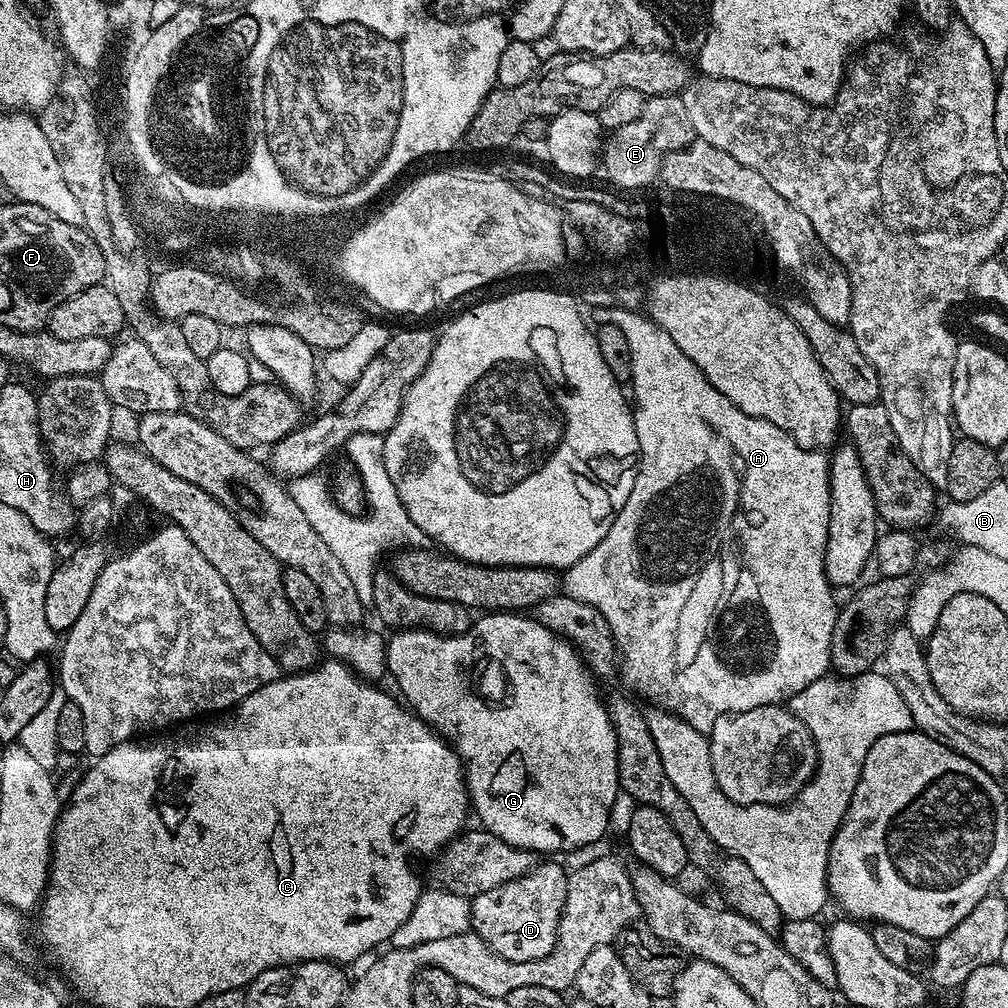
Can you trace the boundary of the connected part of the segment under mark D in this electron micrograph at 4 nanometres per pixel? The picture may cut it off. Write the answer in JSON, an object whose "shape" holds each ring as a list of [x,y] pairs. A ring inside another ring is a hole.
{"shape":[[[544,864],[532,869],[522,878],[512,880],[508,884],[498,886],[494,890],[486,890],[486,894],[478,894],[470,900],[470,928],[497,958],[510,962],[532,963],[534,960],[546,958],[556,945],[556,933],[560,930],[560,915],[566,902],[569,873],[563,872],[556,864]]]}

